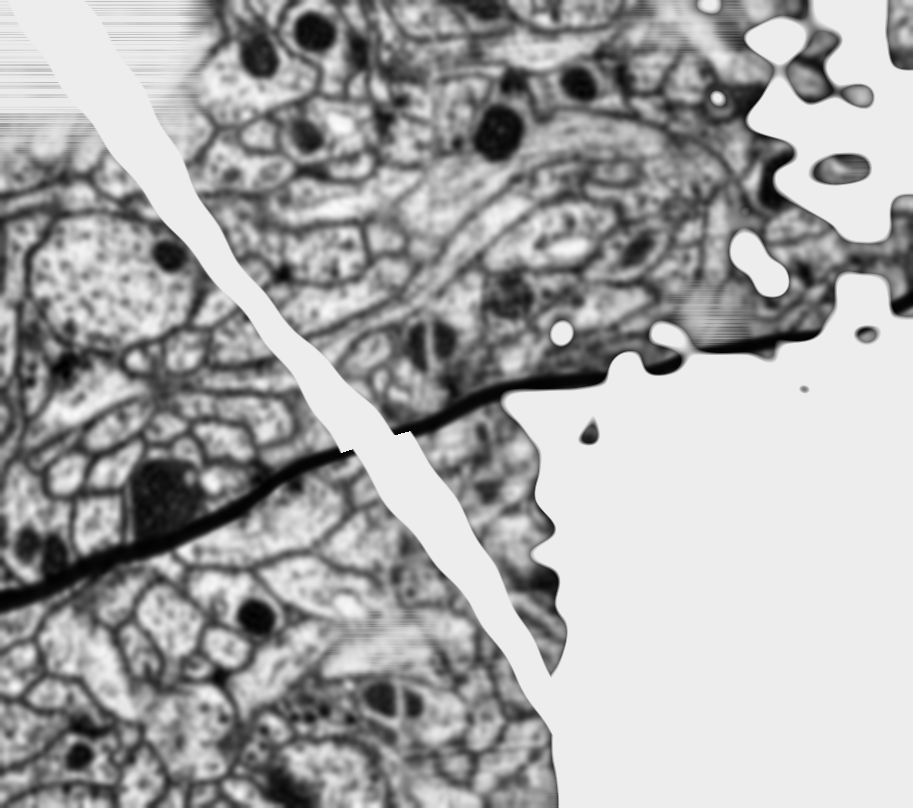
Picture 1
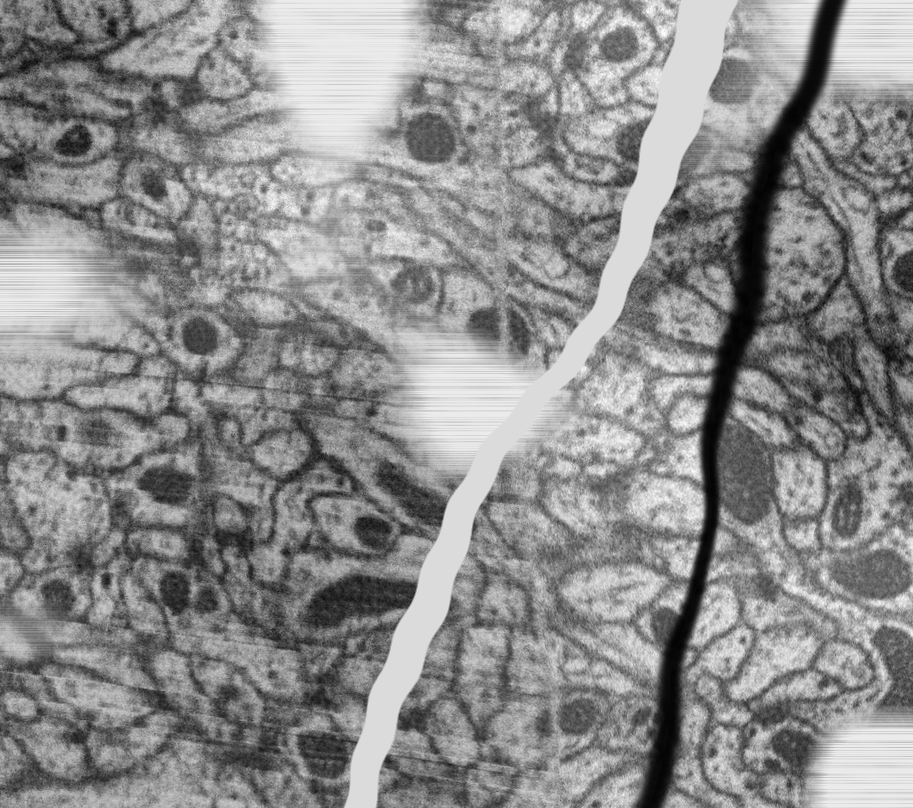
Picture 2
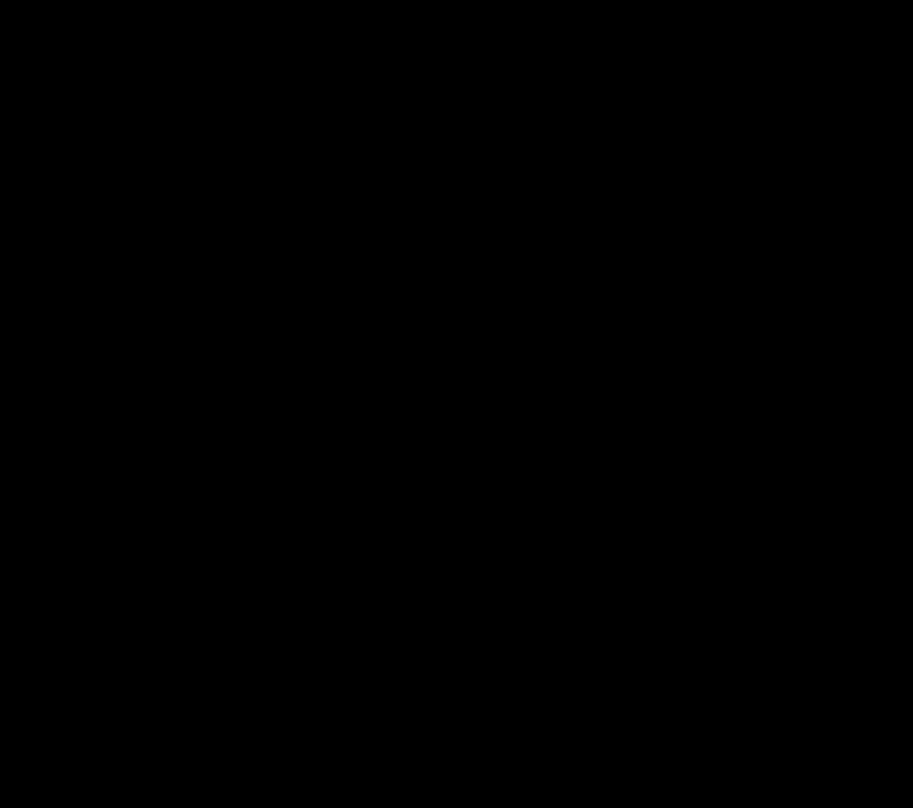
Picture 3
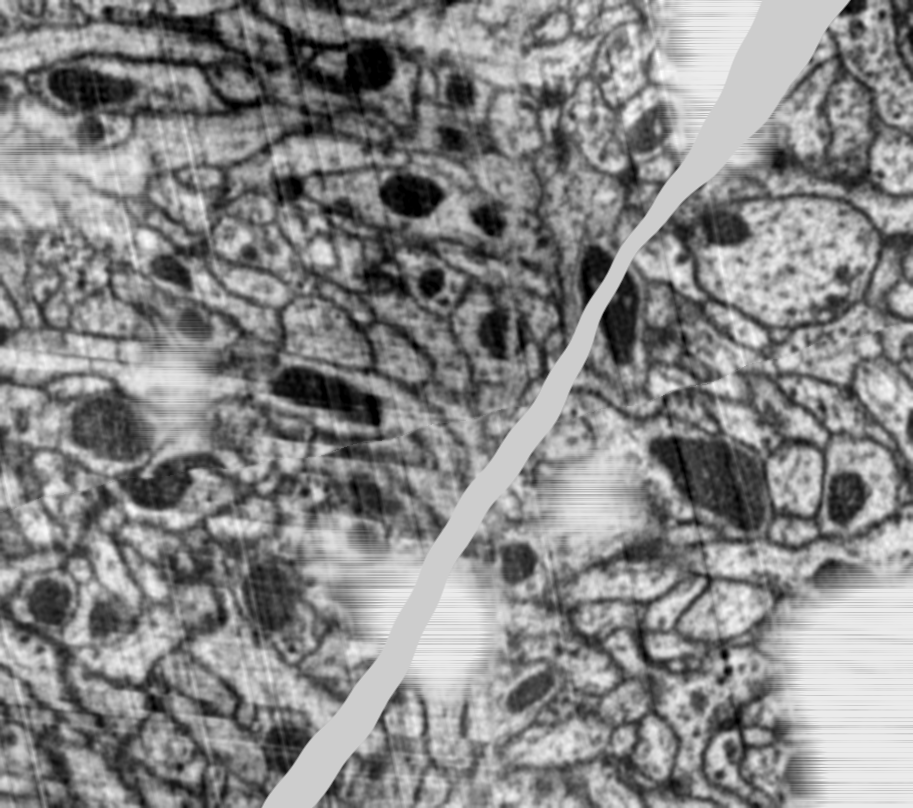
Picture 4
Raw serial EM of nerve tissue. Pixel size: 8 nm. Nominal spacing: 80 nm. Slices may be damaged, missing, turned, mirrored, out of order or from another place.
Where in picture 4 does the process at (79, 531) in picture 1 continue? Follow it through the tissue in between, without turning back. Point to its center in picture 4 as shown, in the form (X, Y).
(795, 475)

